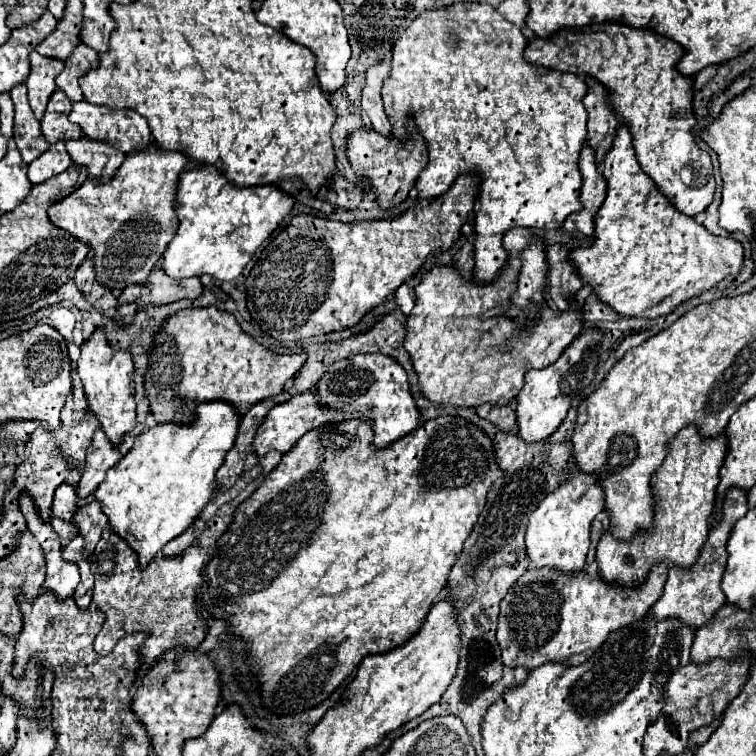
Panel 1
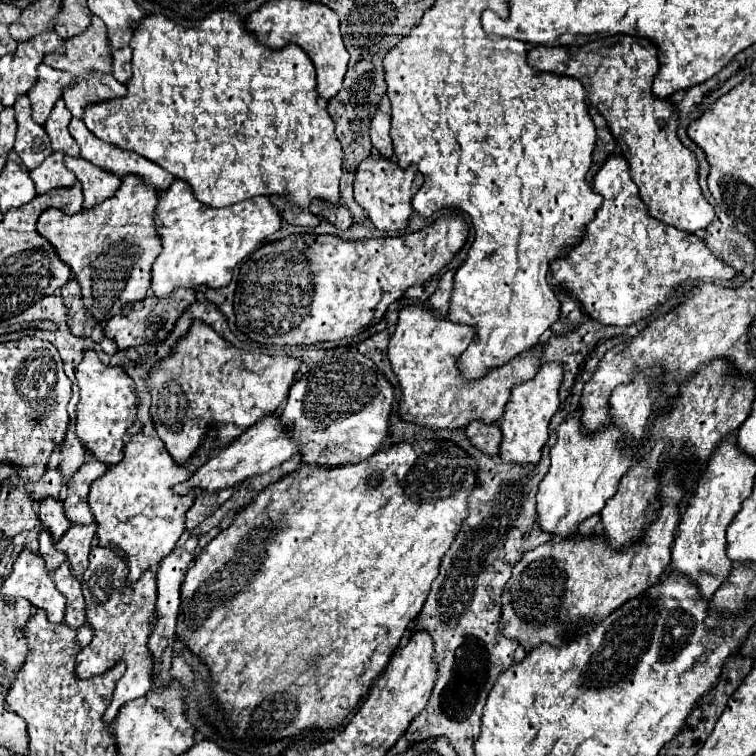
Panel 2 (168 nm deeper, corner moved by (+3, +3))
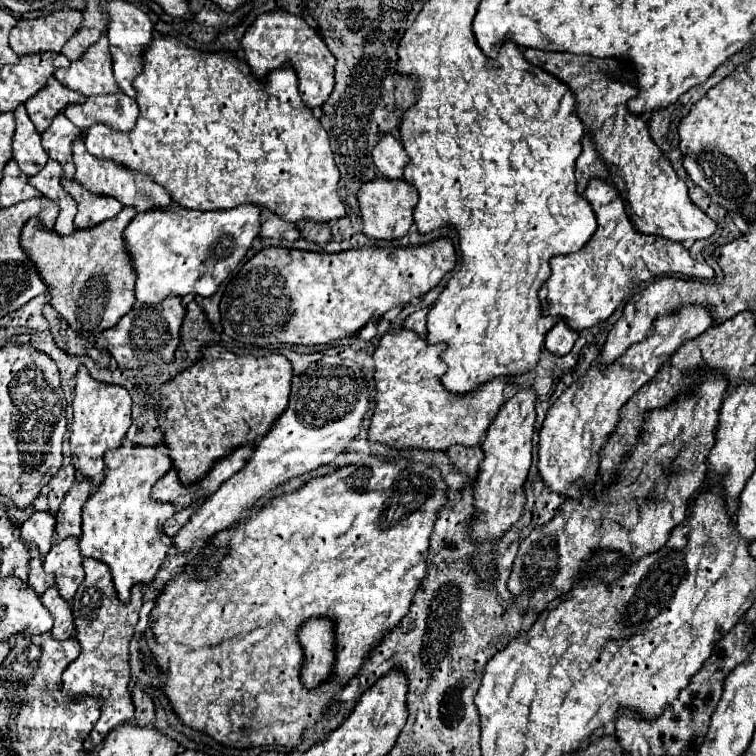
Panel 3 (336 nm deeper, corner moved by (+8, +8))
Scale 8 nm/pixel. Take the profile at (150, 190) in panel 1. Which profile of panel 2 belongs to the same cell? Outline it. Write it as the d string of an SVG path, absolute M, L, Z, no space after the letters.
M129 175L123 179L119 191L99 207L83 209L71 217L59 209L47 209L37 221L39 235L43 235L57 251L57 257L69 265L73 279L81 285L85 309L99 323L119 315L123 307L149 297L151 265L161 251L161 239L157 237L153 221L155 205L157 193L135 175Z

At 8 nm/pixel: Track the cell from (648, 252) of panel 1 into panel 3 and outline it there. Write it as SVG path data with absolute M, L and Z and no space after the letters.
M592 178L584 192L598 218L598 228L588 244L570 256L554 256L550 260L552 274L542 290L544 314L564 318L570 328L590 328L614 314L632 288L650 282L660 276L690 276L690 278L714 278L714 270L706 262L696 262L682 242L666 240L656 242L654 234L642 234L636 230L626 214L626 202L614 184Z

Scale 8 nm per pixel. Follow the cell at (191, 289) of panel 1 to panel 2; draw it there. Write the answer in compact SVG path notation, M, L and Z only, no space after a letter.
M177 289L167 299L149 297L149 299L143 299L139 303L133 303L131 307L125 307L125 311L121 315L115 315L113 319L107 321L105 337L113 339L121 351L131 349L131 347L139 347L143 343L161 343L169 337L177 319L193 301L195 301L193 289Z

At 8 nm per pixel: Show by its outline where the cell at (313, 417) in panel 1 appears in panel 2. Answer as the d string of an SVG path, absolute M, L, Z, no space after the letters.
M267 415L261 421L257 421L253 427L249 427L245 431L245 435L241 435L229 447L225 447L225 449L217 451L213 457L209 457L199 467L199 471L195 471L191 475L191 479L187 479L185 483L179 483L177 487L173 487L173 491L177 491L177 495L187 495L193 489L215 493L215 491L223 491L227 487L235 487L237 483L241 483L253 475L261 475L273 467L279 467L283 461L291 459L297 453L297 449L299 449L299 445L289 439L289 433L281 427L279 417Z

